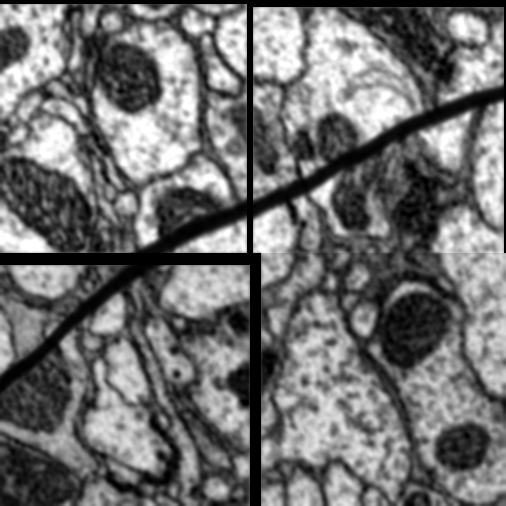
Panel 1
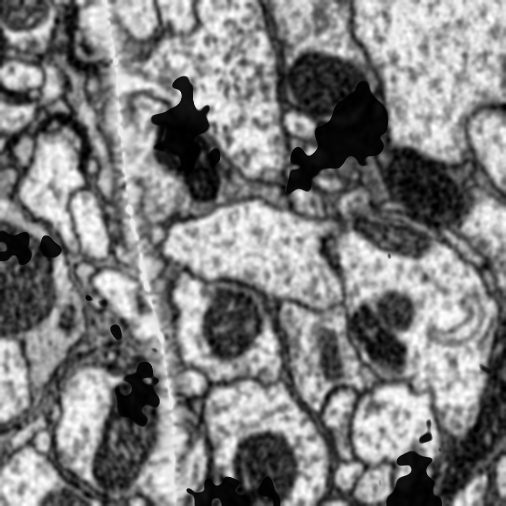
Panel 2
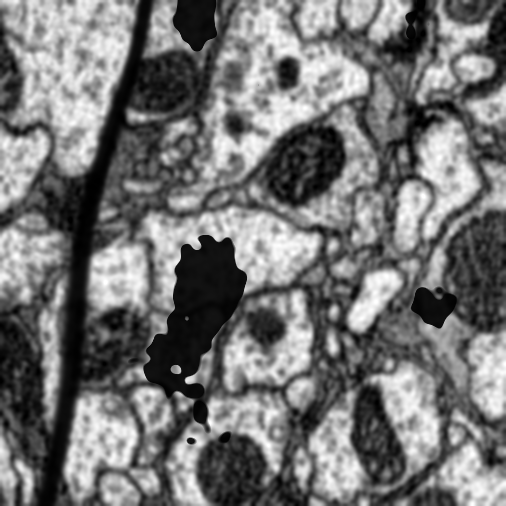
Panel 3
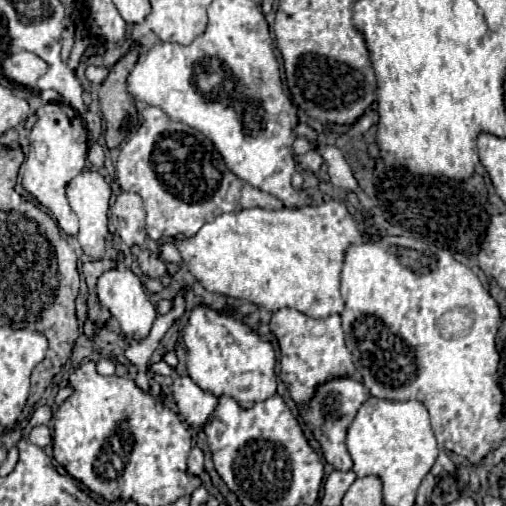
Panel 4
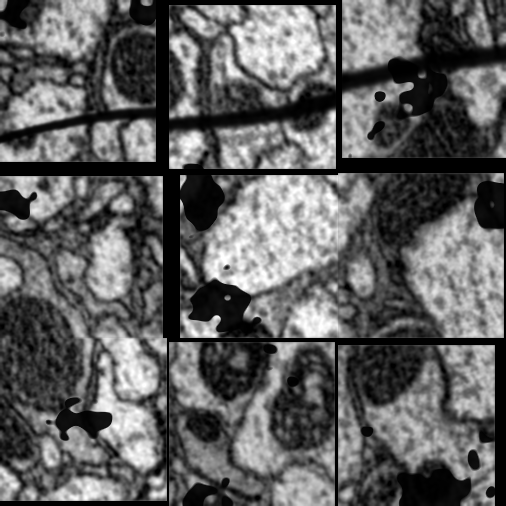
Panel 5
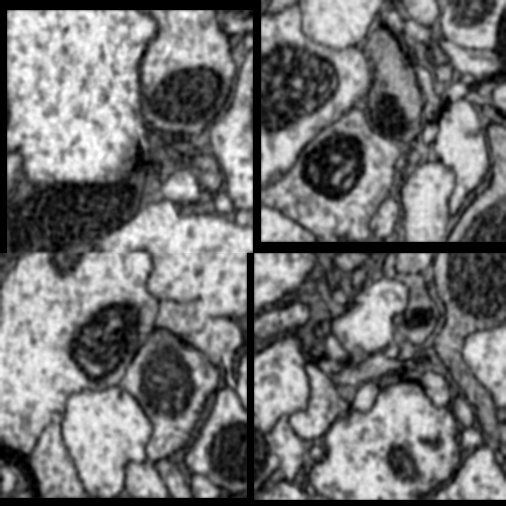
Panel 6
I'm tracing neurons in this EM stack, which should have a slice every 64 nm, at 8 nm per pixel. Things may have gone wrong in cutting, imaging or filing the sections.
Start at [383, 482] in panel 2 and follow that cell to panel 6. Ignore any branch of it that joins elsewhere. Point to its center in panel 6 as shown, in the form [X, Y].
[143, 483]

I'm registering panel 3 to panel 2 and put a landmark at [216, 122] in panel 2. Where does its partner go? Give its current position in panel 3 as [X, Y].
[275, 125]

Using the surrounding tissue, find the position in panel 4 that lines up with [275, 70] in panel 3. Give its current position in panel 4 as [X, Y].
[219, 72]

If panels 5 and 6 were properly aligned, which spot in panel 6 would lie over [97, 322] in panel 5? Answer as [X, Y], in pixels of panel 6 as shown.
[421, 265]

